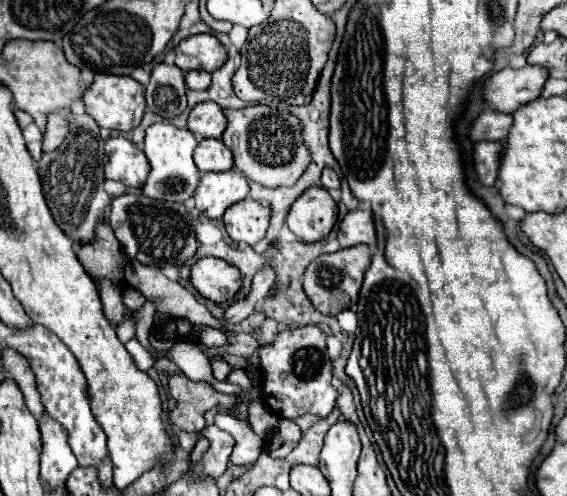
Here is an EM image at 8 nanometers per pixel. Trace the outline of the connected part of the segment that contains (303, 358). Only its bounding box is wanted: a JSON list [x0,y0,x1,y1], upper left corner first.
[258,326,338,418]

